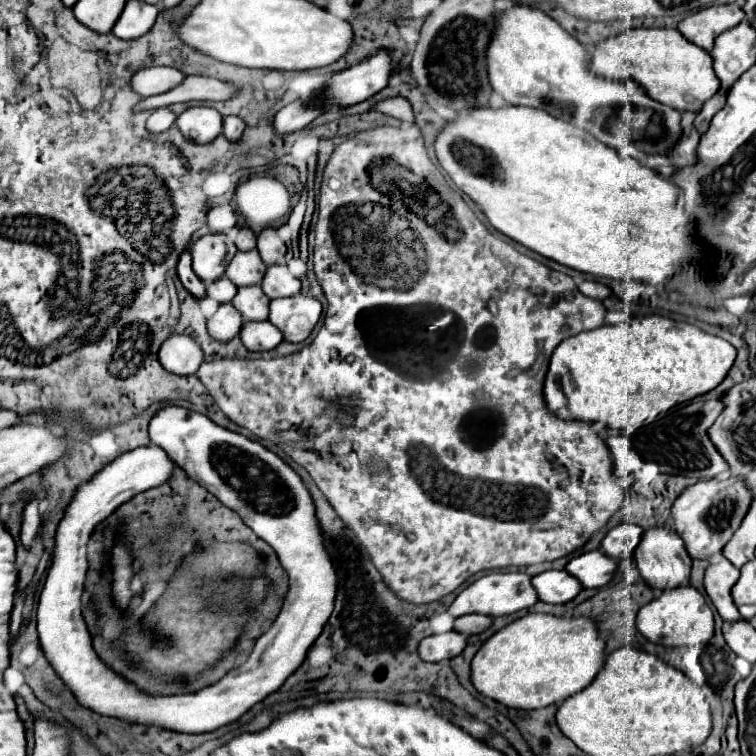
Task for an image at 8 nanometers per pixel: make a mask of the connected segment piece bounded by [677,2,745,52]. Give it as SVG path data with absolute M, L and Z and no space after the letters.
M715 4L703 8L677 24L677 30L695 46L705 48L707 52L713 48L713 40L725 32L727 28L737 26L745 18L745 12L739 4Z

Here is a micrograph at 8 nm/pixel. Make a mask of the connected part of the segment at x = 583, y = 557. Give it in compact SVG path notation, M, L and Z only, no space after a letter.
M601 550L583 552L571 558L569 564L565 566L565 570L571 576L575 576L583 584L583 588L601 588L609 584L615 568L617 568L617 562L605 556L605 552Z

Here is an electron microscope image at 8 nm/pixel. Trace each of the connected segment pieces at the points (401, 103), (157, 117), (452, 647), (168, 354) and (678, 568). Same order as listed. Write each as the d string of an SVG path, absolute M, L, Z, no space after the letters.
M385 98L379 104L375 104L373 110L381 112L385 116L393 116L397 120L409 120L409 122L413 122L411 104L405 98Z
M157 108L157 110L153 110L153 114L149 116L149 120L147 120L147 128L151 130L151 132L155 132L155 134L159 134L159 132L165 132L173 122L175 122L175 114L169 110L169 108Z
M451 630L445 634L433 634L423 638L419 644L419 656L429 656L433 663L450 660L459 656L465 646L467 646L467 636Z
M171 334L159 348L161 366L179 376L189 376L199 370L197 356L201 356L201 348L187 334Z
M669 526L645 532L645 536L641 538L641 548L637 548L635 552L635 564L651 590L673 590L689 582L691 558L683 546L683 540L677 538L677 534Z

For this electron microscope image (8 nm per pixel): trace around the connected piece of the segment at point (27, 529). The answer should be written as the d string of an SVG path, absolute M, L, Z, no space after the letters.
M29 500L23 508L23 526L21 526L21 544L25 546L25 550L31 548L31 542L39 530L39 524L41 524L41 514L39 514L39 508L37 508L37 500Z

